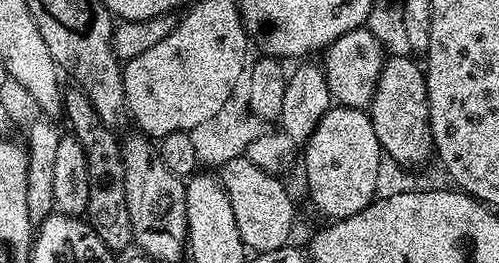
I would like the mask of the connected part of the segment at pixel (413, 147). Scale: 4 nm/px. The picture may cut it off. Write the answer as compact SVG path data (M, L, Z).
M393 55L388 58L382 69L380 83L377 85L377 94L373 97L371 106L371 120L373 130L379 139L384 156L389 157L397 165L406 165L409 169L417 169L425 165L434 156L433 132L429 126L429 96L425 86L425 75L420 64L412 61L414 58L401 57L405 55Z

